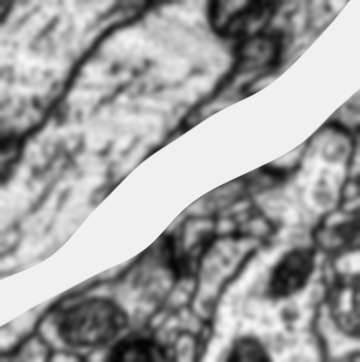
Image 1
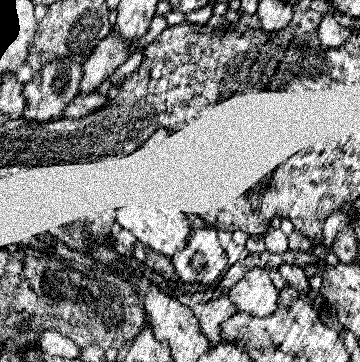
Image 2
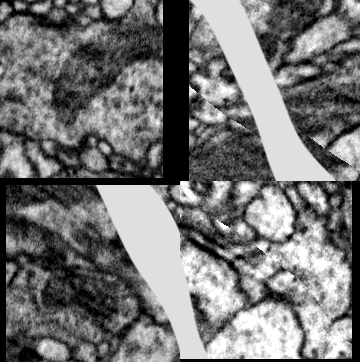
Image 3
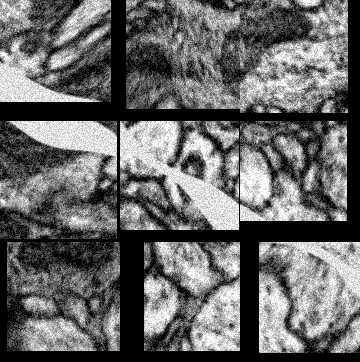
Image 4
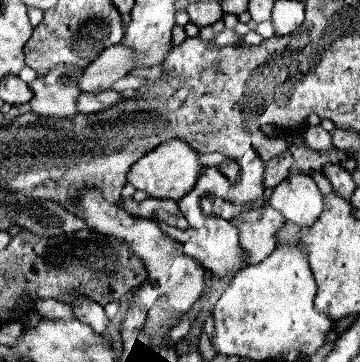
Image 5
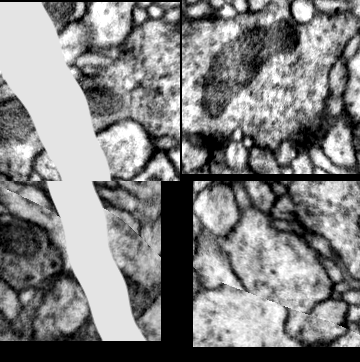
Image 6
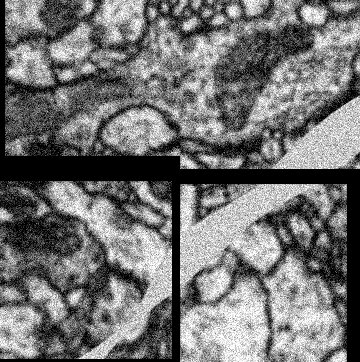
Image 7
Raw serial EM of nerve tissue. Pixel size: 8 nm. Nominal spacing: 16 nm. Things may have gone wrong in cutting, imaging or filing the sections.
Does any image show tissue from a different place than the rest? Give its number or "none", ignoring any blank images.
1

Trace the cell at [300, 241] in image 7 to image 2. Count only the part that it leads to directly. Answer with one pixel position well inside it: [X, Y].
[297, 278]

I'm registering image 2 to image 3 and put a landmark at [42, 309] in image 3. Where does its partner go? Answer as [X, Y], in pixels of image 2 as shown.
[43, 300]

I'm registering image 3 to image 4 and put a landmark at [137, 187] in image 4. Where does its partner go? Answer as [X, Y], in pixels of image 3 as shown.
[182, 213]

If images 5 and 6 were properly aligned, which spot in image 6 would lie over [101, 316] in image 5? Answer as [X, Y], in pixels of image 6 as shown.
[15, 303]

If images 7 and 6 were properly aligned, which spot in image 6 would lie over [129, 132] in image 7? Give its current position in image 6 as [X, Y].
[117, 153]

